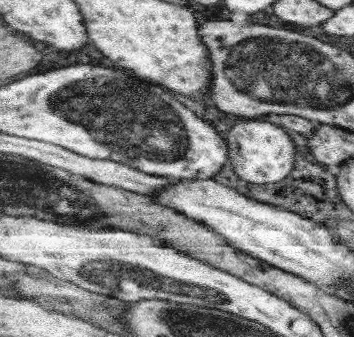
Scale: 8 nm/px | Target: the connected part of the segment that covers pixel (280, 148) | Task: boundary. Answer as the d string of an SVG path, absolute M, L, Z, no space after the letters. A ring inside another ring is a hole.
M268 119L246 121L236 125L228 133L228 146L232 169L242 182L248 180L251 183L278 183L290 177L290 173L296 169L296 141L285 127L276 125Z

